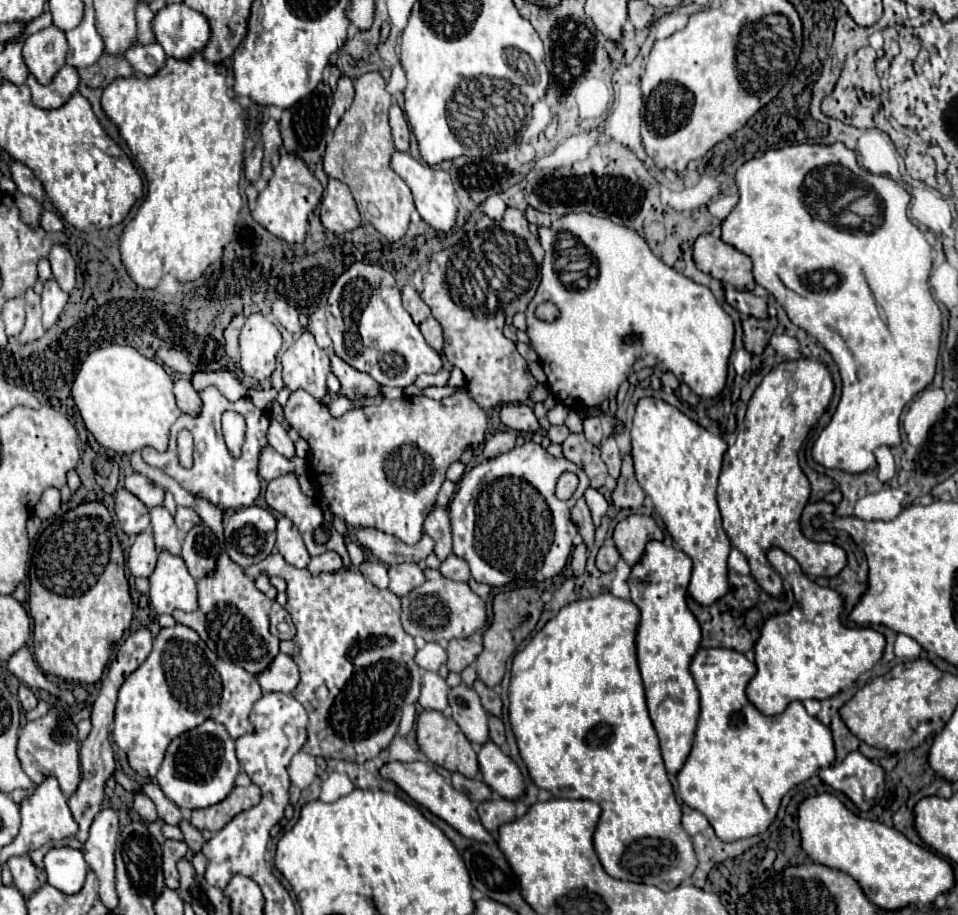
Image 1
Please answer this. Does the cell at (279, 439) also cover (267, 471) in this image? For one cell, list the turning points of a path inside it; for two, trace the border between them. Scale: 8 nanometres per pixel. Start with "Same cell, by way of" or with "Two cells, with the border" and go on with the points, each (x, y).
Two cells, with the border (268, 444), (286, 458), (293, 458), (293, 456), (297, 455)

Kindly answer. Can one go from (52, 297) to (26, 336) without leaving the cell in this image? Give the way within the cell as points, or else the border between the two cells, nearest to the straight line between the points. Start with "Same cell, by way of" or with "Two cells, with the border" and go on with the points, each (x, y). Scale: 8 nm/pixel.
Two cells, with the border (41, 295), (40, 305), (42, 308), (42, 323), (46, 329)

